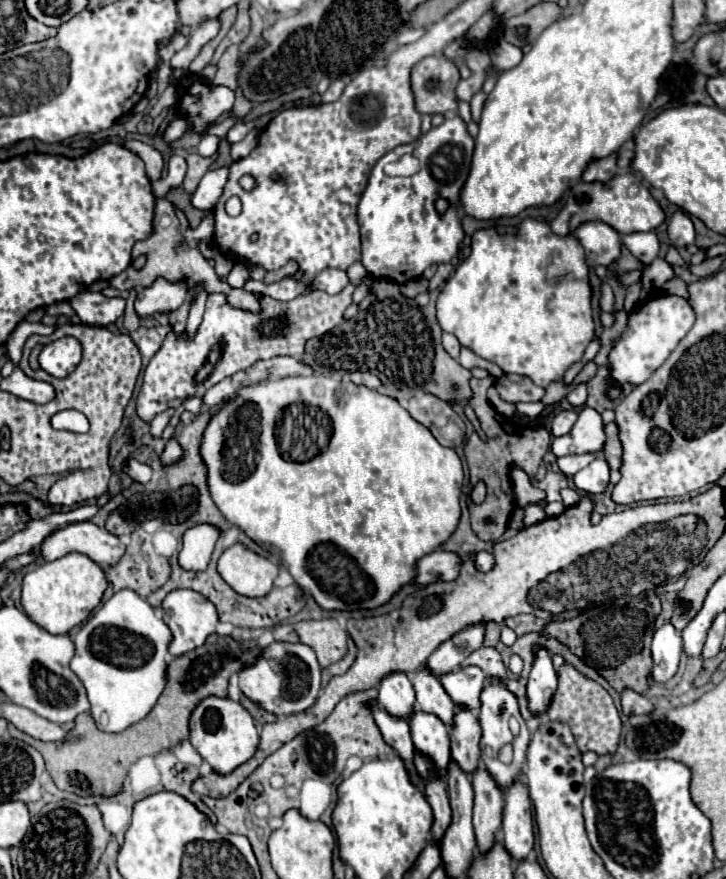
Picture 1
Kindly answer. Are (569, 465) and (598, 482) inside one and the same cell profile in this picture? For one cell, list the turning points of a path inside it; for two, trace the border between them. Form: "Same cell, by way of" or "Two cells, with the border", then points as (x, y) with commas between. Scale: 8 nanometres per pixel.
Two cells, with the border (570, 479), (573, 476), (575, 476), (575, 474), (577, 474), (579, 470), (586, 468), (595, 458), (597, 458), (597, 456), (600, 456), (601, 454)

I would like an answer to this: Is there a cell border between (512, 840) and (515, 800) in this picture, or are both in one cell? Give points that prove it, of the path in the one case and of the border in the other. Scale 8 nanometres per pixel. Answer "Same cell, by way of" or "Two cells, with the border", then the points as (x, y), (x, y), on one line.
Same cell, by way of (512, 820)

